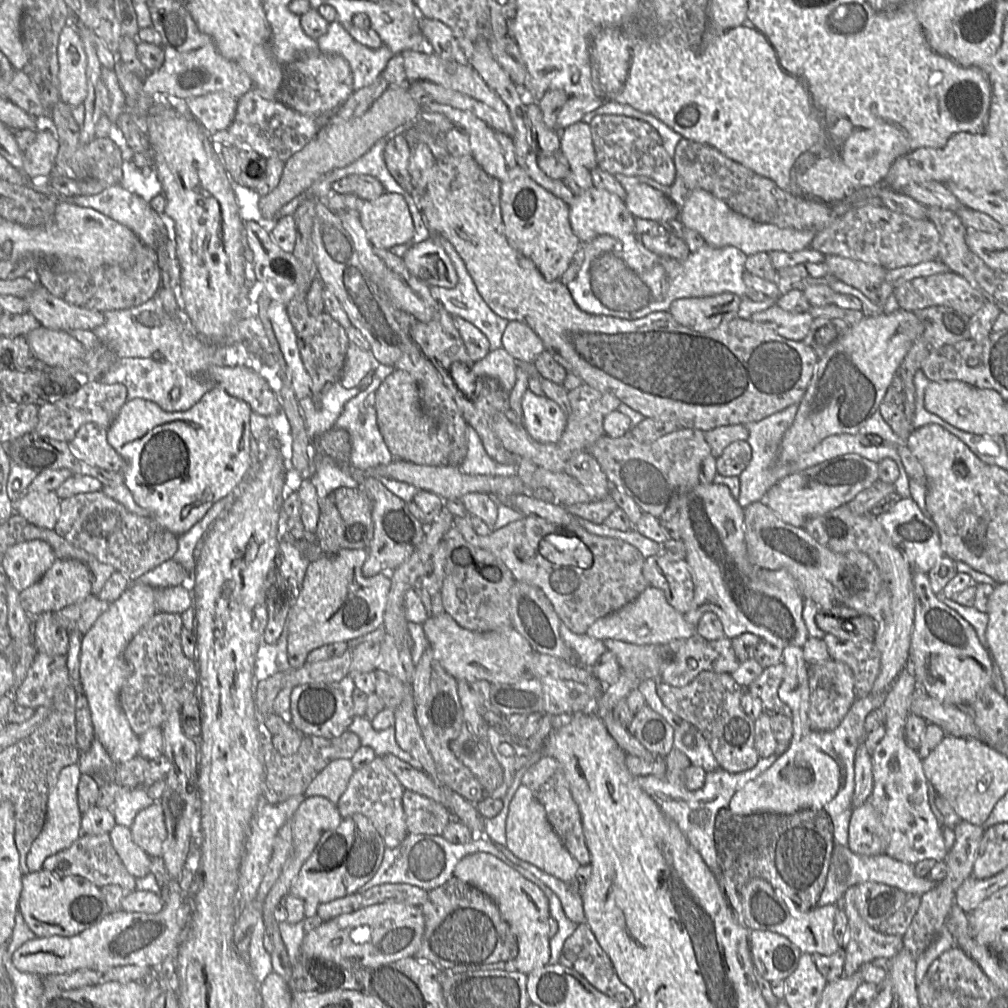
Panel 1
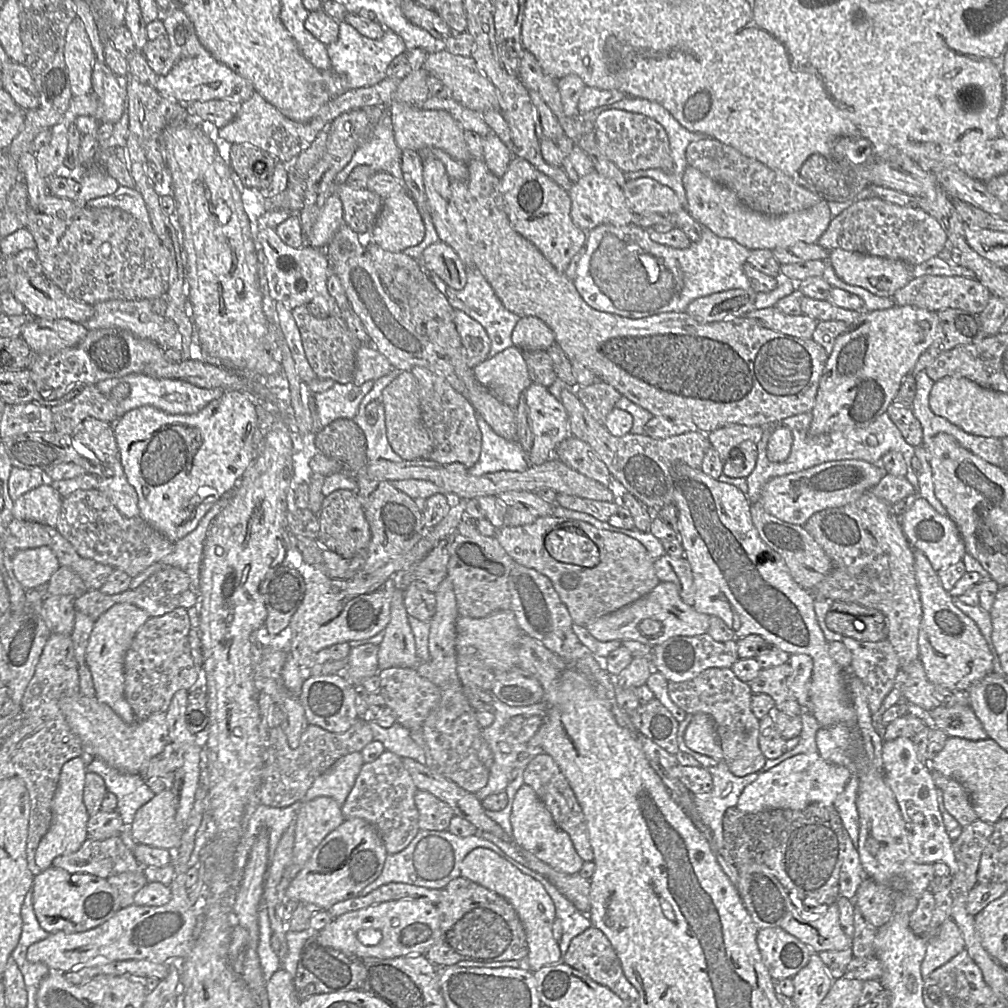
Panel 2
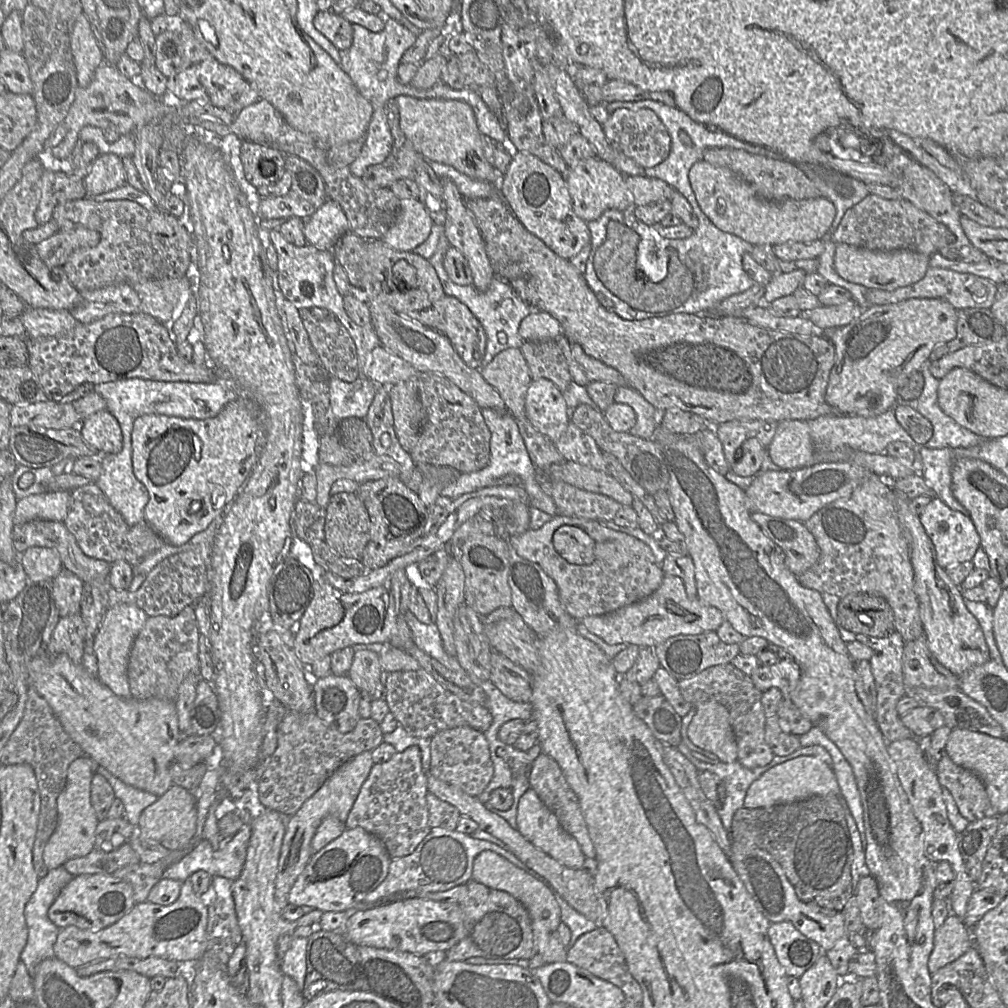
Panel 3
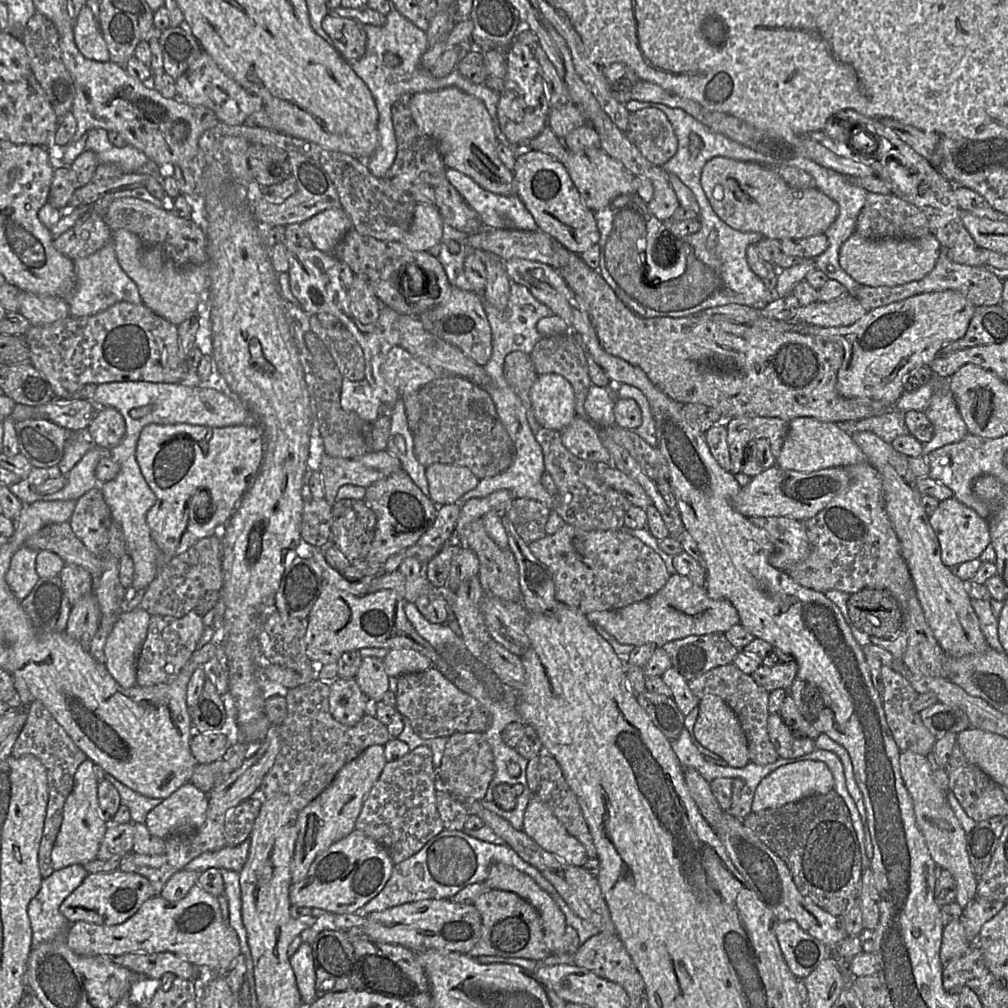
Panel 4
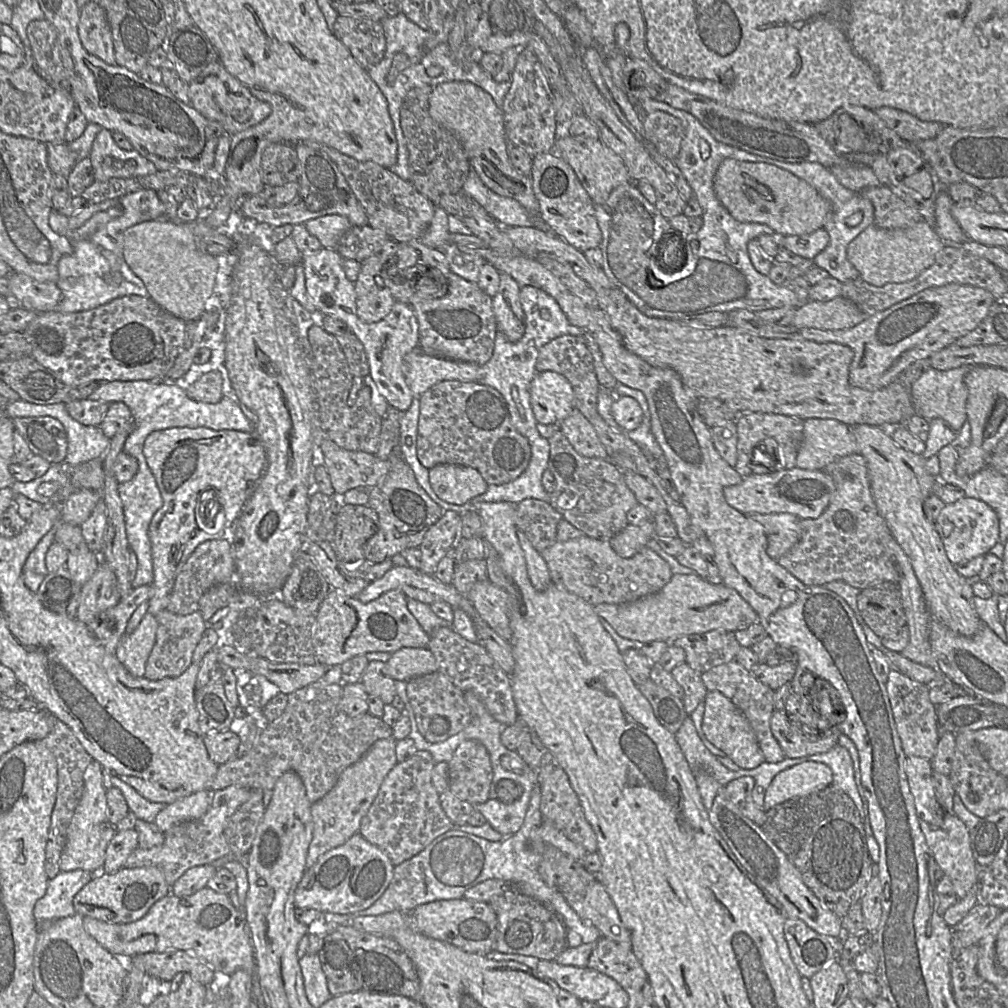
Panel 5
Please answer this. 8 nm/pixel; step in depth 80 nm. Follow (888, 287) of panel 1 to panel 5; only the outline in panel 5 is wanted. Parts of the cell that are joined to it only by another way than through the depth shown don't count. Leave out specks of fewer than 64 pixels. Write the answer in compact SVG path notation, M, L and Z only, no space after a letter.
M924 220L902 229L883 229L870 225L847 246L847 259L859 273L859 277L874 286L890 283L903 283L916 278L924 270L932 266L938 254L944 249L945 243L935 229Z

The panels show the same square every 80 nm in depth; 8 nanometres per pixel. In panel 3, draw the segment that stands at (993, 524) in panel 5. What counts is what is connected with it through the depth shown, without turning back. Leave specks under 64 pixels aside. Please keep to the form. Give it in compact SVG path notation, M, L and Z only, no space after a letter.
M934 497L919 518L933 543L937 563L944 569L971 561L980 548L980 537L969 514L951 509L939 498Z

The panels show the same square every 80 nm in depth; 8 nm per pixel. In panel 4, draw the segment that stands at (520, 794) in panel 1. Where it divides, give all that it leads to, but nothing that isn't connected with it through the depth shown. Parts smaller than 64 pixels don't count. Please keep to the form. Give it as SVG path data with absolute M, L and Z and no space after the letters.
M534 794L524 813L522 831L568 865L583 866L588 859L584 846L567 832L551 810Z

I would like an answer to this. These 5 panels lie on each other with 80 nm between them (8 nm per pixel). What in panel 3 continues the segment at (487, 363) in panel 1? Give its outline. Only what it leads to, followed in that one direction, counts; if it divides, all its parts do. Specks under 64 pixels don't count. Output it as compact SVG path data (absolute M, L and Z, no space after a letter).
M507 348L481 367L483 378L503 399L506 410L516 419L526 416L525 396L532 382L529 367L519 348Z

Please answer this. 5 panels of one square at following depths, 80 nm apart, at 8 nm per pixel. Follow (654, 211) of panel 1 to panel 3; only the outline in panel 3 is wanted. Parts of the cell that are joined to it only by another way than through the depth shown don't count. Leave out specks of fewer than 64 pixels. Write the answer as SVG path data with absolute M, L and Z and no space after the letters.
M628 176L626 186L632 194L635 207L647 205L661 200L671 200L675 188L655 177Z

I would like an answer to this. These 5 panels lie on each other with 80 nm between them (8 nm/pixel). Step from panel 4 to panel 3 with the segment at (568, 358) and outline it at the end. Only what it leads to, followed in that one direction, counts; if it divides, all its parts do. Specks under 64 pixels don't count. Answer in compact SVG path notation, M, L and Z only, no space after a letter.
M558 339L524 342L522 352L532 379L548 379L562 392L572 383Z

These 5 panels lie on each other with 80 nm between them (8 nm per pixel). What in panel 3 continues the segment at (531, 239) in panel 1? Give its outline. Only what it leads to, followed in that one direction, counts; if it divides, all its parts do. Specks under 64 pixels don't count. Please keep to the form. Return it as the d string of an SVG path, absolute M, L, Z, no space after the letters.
M527 152L513 153L499 183L499 192L524 228L559 257L570 261L584 246L590 245L588 223L574 213L566 179L536 156Z

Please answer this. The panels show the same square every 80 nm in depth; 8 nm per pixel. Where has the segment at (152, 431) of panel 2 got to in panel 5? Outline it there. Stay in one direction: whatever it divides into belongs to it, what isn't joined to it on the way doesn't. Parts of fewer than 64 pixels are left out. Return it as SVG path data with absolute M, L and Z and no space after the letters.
M173 427L153 431L144 441L143 454L163 499L162 507L154 514L149 525L154 576L152 597L147 603L148 612L156 615L166 610L176 575L197 546L207 540L229 538L230 527L265 472L267 454L256 432L213 430L207 427Z

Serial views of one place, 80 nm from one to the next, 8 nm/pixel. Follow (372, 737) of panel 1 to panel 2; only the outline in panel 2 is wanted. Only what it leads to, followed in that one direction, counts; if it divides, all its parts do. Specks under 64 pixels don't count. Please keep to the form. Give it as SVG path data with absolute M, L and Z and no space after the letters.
M369 721L374 741L381 742L386 751L402 758L411 758L422 765L426 765L426 751L411 737L411 732L399 723L390 728L382 728L375 721Z

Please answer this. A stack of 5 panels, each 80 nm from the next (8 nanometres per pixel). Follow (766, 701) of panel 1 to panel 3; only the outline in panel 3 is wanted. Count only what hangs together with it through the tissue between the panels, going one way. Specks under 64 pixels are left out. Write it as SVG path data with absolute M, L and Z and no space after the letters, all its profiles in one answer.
M791 658L775 665L759 666L750 677L754 686L762 693L771 688L777 688L781 691L783 699L791 699L800 675L798 664Z

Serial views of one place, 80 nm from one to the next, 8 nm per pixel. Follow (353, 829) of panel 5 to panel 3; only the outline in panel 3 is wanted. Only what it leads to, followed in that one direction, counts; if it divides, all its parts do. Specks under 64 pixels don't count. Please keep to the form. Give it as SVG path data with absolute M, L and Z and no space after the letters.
M365 751L354 756L336 769L321 788L306 800L296 813L287 819L274 892L275 902L280 910L283 911L284 907L288 905L289 892L313 855L311 842L317 828L323 819L329 816L336 817L342 823L346 823L349 812L374 764L371 751Z

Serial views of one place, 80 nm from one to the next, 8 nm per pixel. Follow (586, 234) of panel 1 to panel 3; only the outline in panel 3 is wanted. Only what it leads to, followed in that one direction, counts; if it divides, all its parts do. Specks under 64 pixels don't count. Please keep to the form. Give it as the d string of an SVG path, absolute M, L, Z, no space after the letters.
M596 156L570 167L566 183L574 213L587 223L597 219L607 210L625 210L634 206L632 194L626 186L626 176L612 164Z

